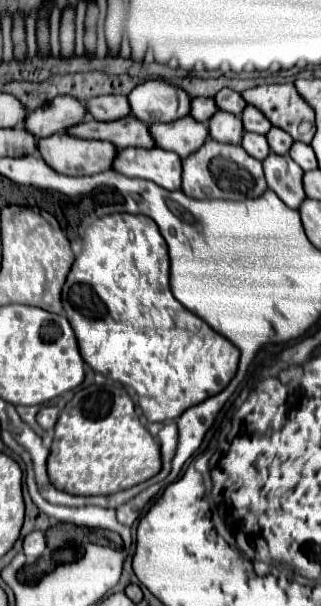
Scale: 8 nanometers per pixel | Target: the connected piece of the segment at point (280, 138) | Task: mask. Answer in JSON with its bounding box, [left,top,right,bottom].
[267,128,293,154]

